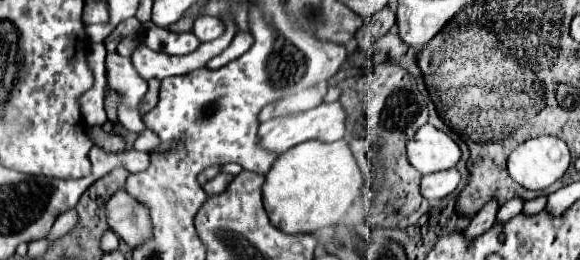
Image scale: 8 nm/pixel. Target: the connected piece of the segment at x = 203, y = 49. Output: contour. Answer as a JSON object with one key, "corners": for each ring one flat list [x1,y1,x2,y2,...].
{"corners":[[230,17,224,19,226,23,226,33,222,37,218,37,216,41,210,43,202,43,194,53,184,55,184,57,172,57,166,53,158,53,148,49,146,45,140,45,134,55,132,55,132,65,138,71,138,75,146,81,150,79,166,79,166,77,174,77,174,75,186,75,190,71,200,69,202,65,206,65,212,57,216,57,218,53,222,53,230,41,236,35,234,23,230,21]]}

